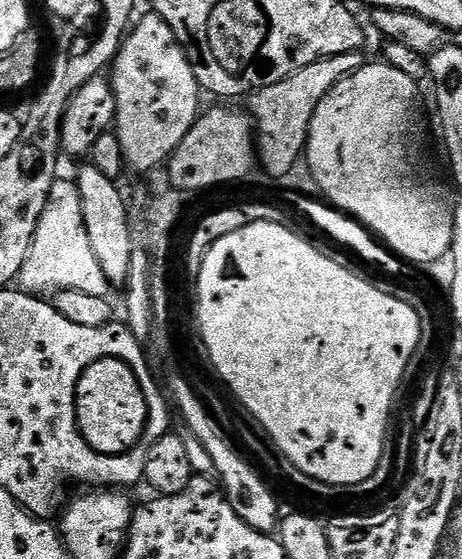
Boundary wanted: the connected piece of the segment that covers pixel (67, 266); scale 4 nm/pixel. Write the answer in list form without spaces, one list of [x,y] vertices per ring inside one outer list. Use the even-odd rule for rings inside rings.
[[[57,180],[50,188],[50,200],[46,204],[46,212],[42,212],[42,220],[38,220],[30,252],[20,269],[18,286],[33,296],[47,295],[47,290],[73,290],[87,292],[90,296],[109,297],[106,272],[102,272],[98,265],[94,248],[90,248],[90,236],[86,236],[82,200],[75,181]]]

